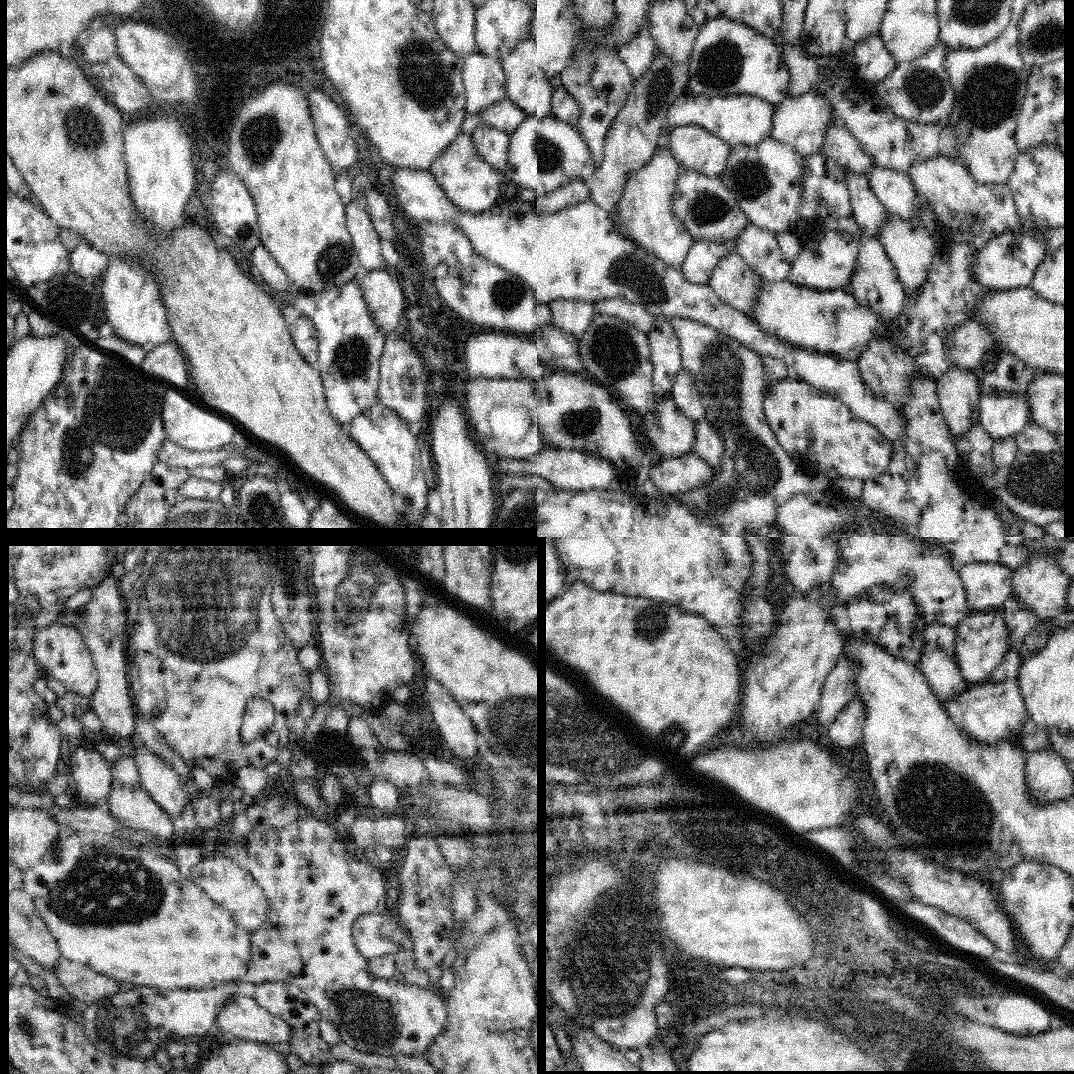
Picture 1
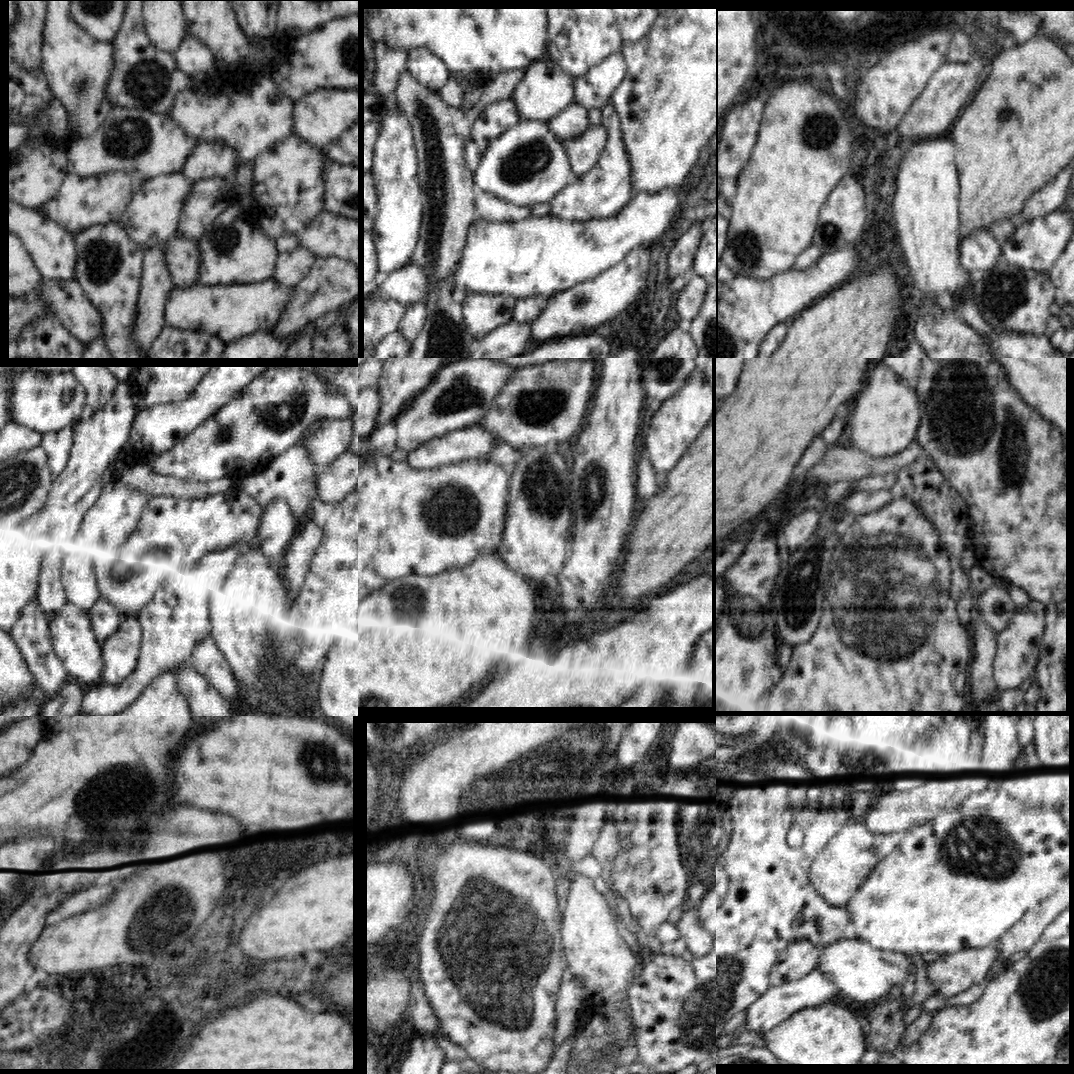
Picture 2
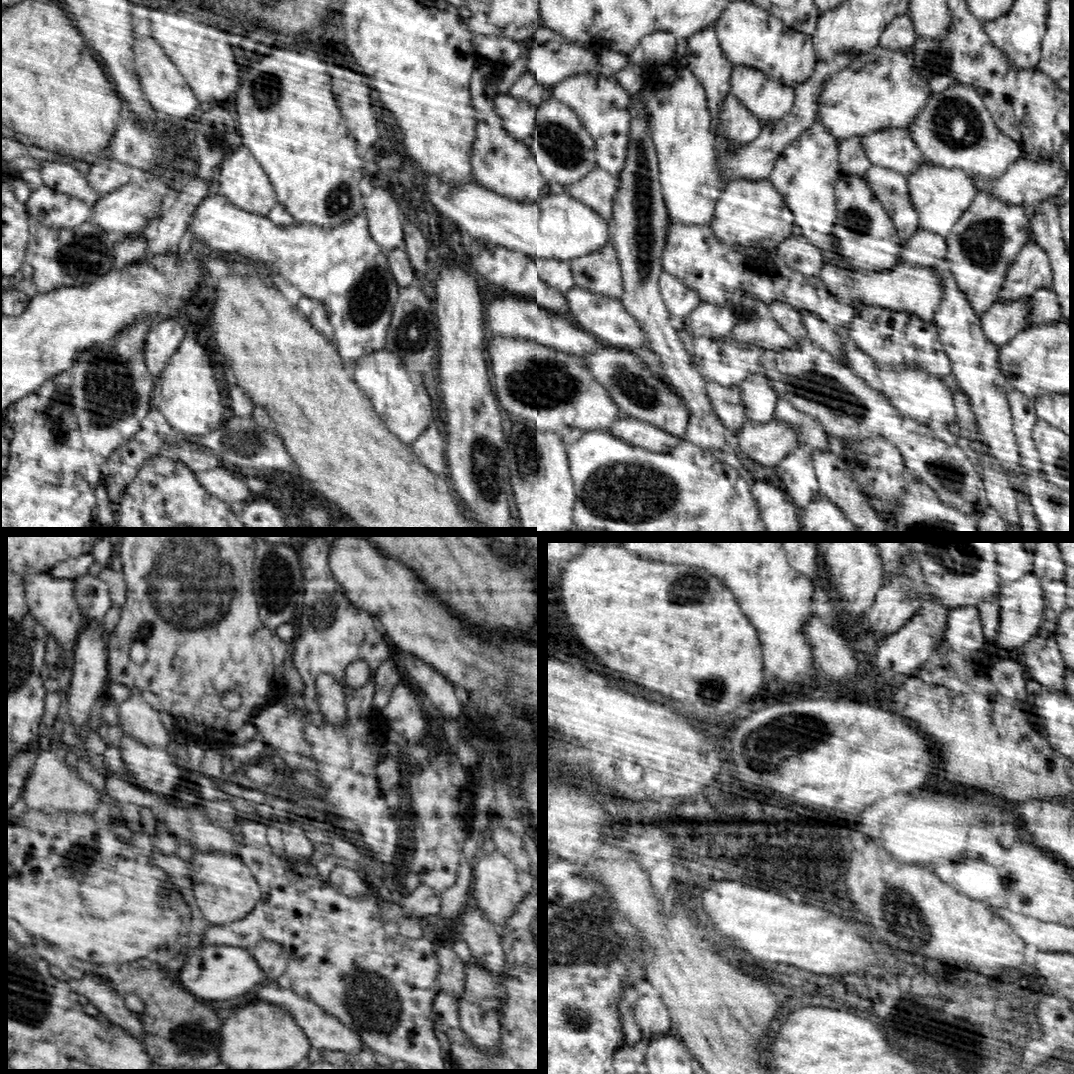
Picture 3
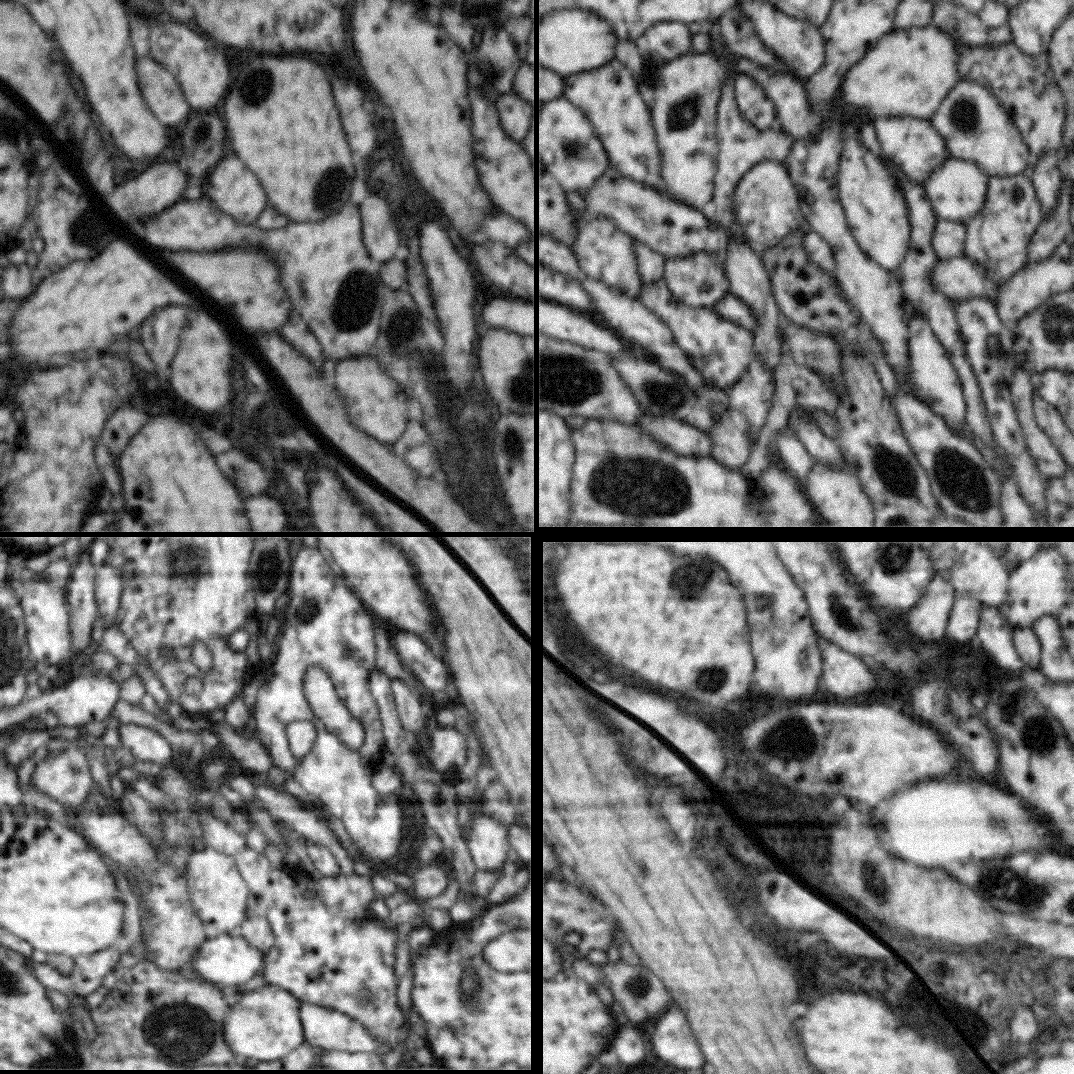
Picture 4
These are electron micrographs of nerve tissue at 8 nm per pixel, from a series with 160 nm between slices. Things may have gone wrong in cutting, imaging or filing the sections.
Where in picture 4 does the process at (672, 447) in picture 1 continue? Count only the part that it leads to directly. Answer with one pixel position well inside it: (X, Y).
(754, 395)

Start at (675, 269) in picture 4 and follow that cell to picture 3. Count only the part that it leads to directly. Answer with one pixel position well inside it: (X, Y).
(680, 300)

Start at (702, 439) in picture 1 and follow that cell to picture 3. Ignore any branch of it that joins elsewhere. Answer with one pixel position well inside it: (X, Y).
(760, 402)

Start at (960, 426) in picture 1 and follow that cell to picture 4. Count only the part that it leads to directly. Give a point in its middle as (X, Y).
(1024, 292)

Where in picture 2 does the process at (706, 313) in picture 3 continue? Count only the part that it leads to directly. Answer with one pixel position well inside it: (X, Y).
(391, 354)

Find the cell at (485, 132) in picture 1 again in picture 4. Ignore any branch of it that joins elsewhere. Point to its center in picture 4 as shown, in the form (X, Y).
(517, 115)

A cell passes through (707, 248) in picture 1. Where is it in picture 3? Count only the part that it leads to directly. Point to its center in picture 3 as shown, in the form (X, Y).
(751, 214)

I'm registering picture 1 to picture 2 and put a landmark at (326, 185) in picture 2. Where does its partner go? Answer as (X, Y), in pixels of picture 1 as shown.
(749, 184)

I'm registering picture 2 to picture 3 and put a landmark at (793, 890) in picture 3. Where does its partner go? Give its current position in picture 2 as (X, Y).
(277, 861)

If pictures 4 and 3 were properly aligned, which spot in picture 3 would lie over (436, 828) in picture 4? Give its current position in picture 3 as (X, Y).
(444, 833)

